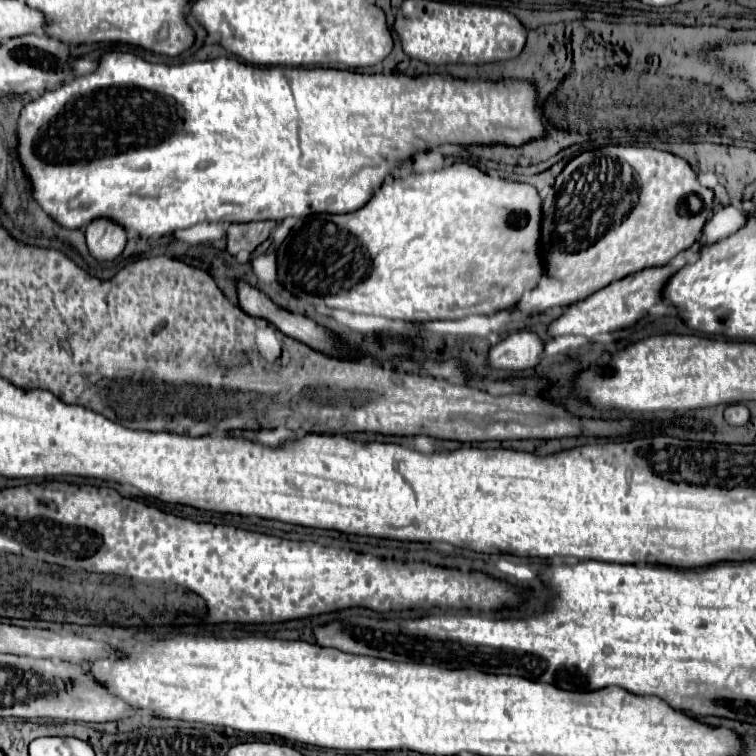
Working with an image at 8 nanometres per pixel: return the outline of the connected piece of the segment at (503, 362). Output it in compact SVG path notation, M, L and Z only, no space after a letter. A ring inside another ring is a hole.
M517 331L491 347L491 367L505 371L523 371L539 365L543 353L543 341L533 331Z

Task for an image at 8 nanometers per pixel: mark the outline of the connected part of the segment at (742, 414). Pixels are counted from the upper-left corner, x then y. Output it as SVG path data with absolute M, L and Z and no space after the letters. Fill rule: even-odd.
M743 403L727 405L727 409L725 409L725 421L729 425L745 425L749 421L749 409Z

